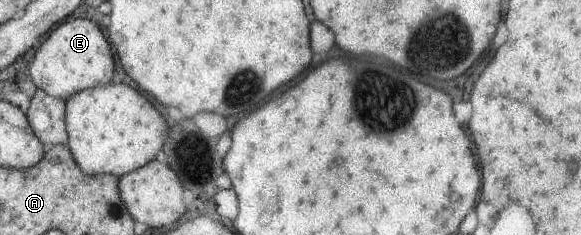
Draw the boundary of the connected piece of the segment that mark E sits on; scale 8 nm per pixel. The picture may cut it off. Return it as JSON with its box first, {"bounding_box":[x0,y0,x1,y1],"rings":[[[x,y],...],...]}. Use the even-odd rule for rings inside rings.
{"bounding_box":[28,19,115,100],"rings":[[[74,19],[63,22],[59,28],[55,28],[49,34],[49,38],[41,44],[35,53],[33,63],[28,68],[31,68],[31,78],[38,89],[43,89],[52,97],[66,100],[66,98],[81,92],[83,89],[111,83],[113,74],[115,74],[115,58],[109,42],[105,40],[103,30],[96,22],[90,19]]]}

